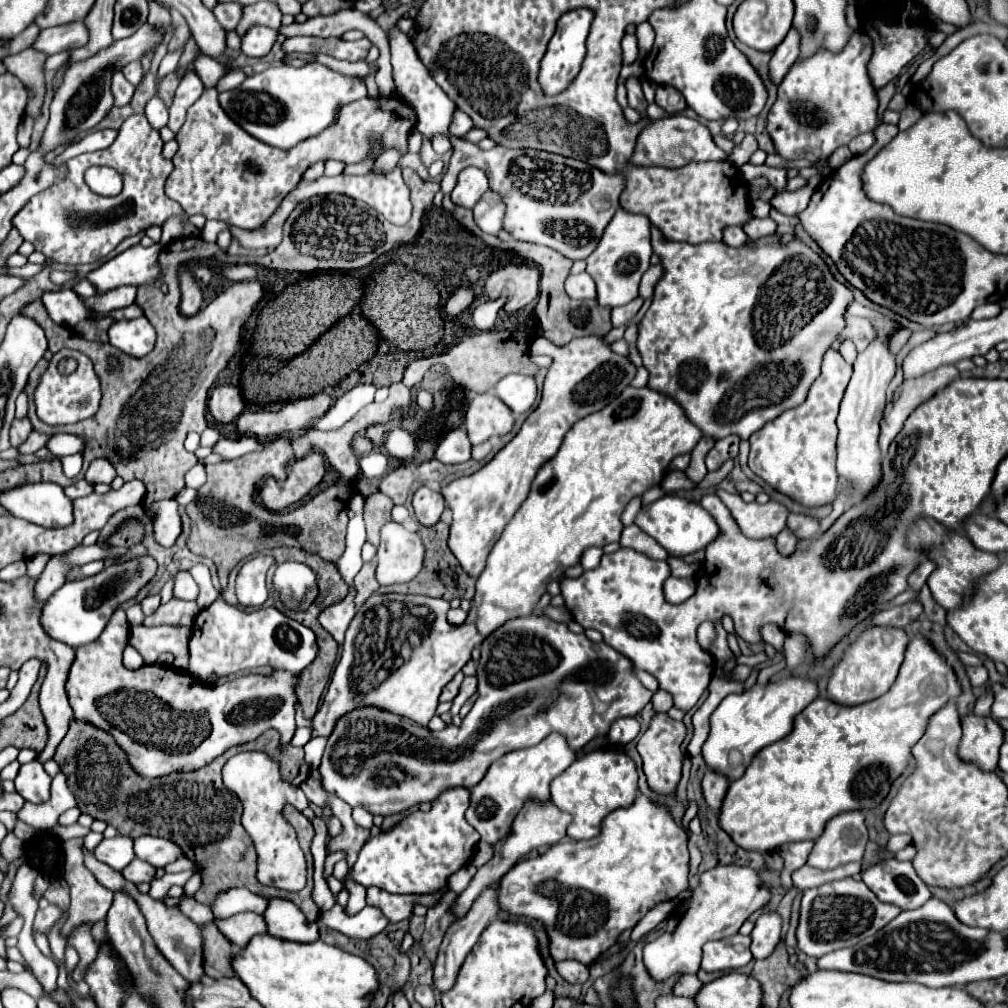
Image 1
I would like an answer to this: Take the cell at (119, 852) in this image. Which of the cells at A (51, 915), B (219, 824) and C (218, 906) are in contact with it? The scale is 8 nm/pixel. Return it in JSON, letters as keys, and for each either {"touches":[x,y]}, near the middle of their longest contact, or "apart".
{"A":"apart","B":{"touches":[125,836]},"C":"apart"}

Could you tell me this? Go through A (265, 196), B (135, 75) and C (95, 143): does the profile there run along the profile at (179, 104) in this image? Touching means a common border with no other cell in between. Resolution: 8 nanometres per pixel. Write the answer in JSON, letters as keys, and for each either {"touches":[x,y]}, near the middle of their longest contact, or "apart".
{"A":{"touches":[188,109]},"B":"apart","C":"apart"}

